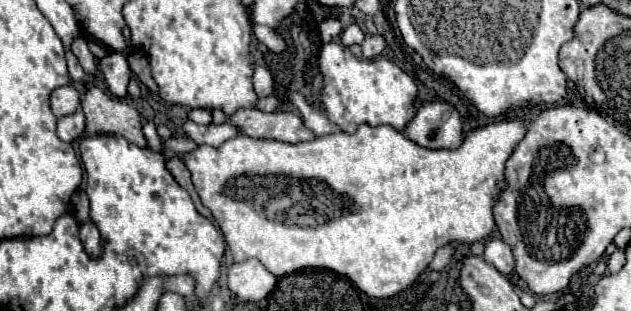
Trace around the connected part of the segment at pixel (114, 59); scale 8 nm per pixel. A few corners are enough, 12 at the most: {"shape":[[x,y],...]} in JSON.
{"shape":[[121,53],[99,61],[107,87],[115,97],[127,93],[131,69]]}

